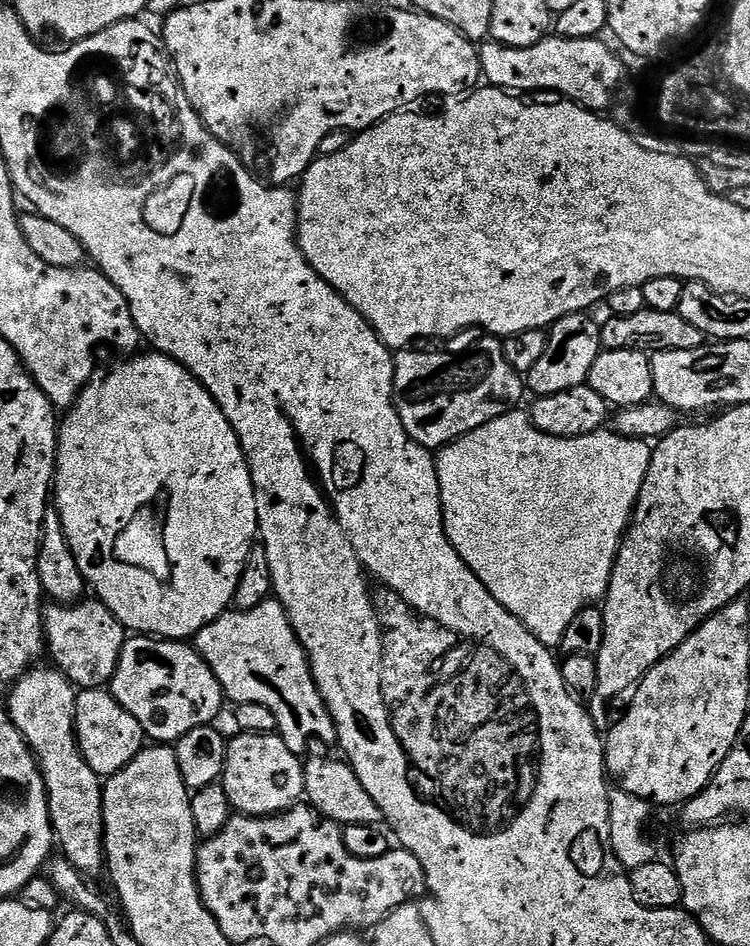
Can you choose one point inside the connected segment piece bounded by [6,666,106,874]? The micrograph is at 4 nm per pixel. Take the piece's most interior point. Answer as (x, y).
(41, 705)

